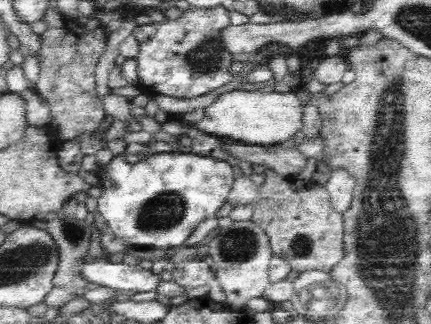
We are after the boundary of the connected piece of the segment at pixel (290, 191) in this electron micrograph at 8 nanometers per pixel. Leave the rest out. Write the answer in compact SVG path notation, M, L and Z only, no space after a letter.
M166 121L161 124L163 136L175 136L178 133L190 133L194 139L192 154L202 157L213 157L220 161L228 162L233 169L233 182L227 201L233 208L247 206L252 209L252 223L260 226L268 236L271 253L291 263L294 271L320 270L329 272L341 258L341 245L343 238L343 213L337 211L330 200L326 185L318 185L315 182L296 185L292 175L281 174L275 169L267 168L265 180L255 182L246 176L239 166L240 161L235 157L224 153L214 142L222 139L206 134L194 125L177 121Z

